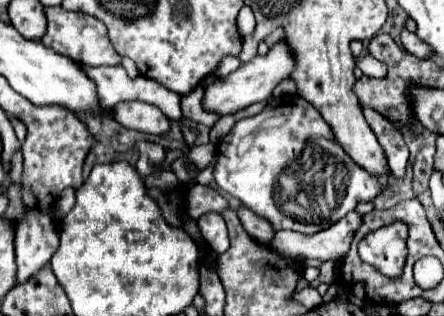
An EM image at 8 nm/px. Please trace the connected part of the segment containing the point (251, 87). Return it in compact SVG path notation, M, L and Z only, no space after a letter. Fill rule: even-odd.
M280 42L280 44L272 46L266 56L256 56L248 64L242 64L236 72L222 76L222 78L216 78L214 84L210 84L204 90L202 108L208 112L214 112L218 116L234 114L234 112L238 112L238 110L242 110L254 102L262 102L268 96L272 96L274 86L278 86L280 80L288 78L292 70L294 70L294 58L290 54L290 48L286 42Z

